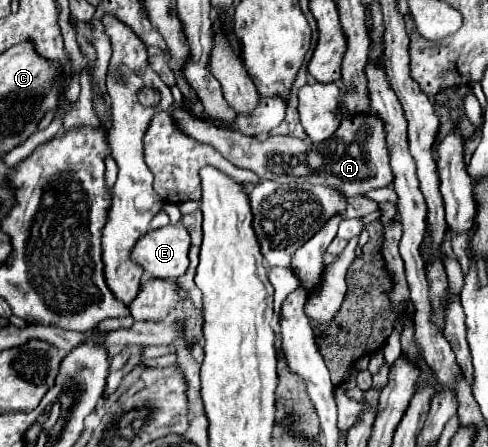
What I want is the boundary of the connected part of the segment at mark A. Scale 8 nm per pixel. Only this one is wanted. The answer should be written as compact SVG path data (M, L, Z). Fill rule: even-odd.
M178 107L172 117L176 119L176 125L190 137L202 141L202 143L210 143L216 151L220 151L228 161L232 161L236 167L242 167L242 169L250 169L254 171L260 179L272 179L272 181L278 181L282 179L282 183L292 183L292 181L298 181L300 177L308 183L314 183L314 185L326 185L326 187L338 187L340 191L344 191L348 197L354 197L354 195L362 195L370 189L376 189L376 187L386 187L394 181L394 175L392 175L392 169L390 169L390 153L388 153L388 147L386 147L386 133L384 133L384 123L382 119L374 113L374 115L358 115L358 117L352 117L352 119L342 119L340 127L336 129L336 133L326 139L324 143L316 145L312 141L302 141L302 139L294 139L294 137L268 137L268 135L258 135L258 137L248 137L248 135L242 135L238 131L228 131L228 129L220 129L208 121L204 121L200 115L194 115L190 113L188 109L184 107Z

